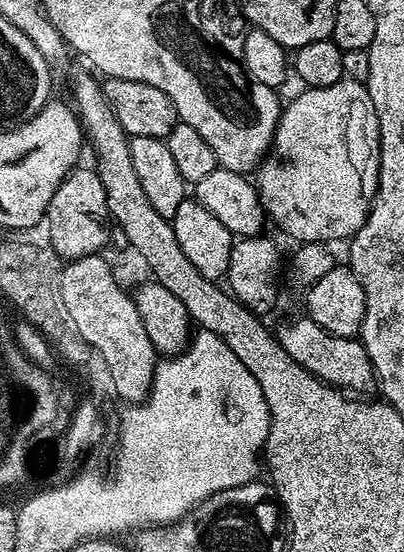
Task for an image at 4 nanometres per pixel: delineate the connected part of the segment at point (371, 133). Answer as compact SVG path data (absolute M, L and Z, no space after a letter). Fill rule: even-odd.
M342 80L333 83L333 87L320 89L304 88L300 97L295 97L291 102L286 102L285 108L279 114L279 126L275 129L275 140L267 150L266 157L259 163L257 170L257 188L263 209L269 218L270 224L275 224L283 233L288 233L295 243L332 243L343 241L355 236L355 232L363 226L371 210L375 192L379 186L379 124L377 115L373 111L373 99L369 99L369 91L362 81Z

